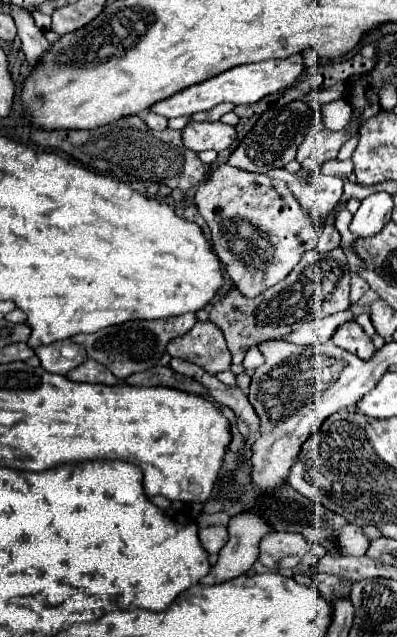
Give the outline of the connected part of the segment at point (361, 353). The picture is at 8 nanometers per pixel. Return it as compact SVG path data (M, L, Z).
M350 322L346 326L340 326L338 328L338 334L334 334L332 342L338 348L344 348L344 350L356 354L362 360L370 360L374 356L374 352L376 352L376 348L372 344L372 338L366 336L356 322Z

